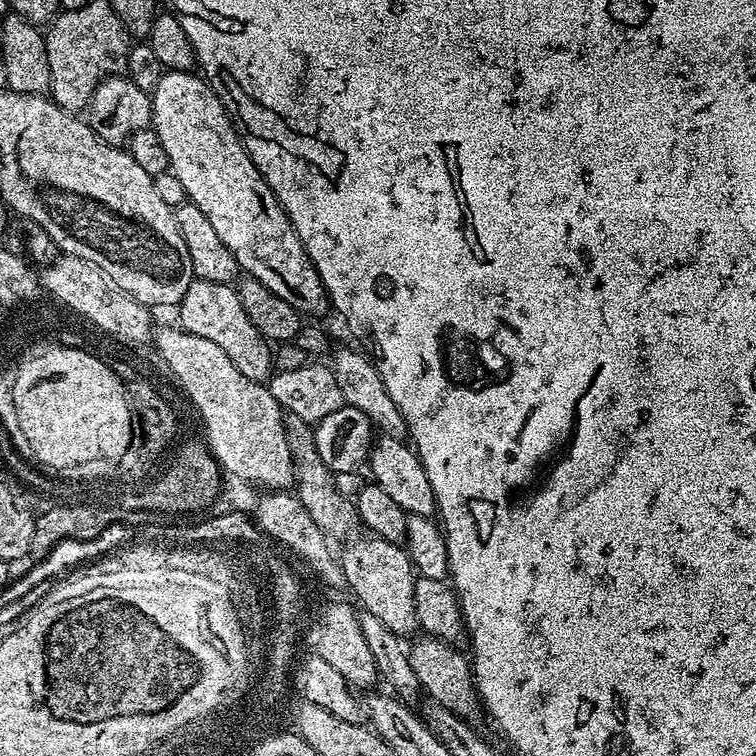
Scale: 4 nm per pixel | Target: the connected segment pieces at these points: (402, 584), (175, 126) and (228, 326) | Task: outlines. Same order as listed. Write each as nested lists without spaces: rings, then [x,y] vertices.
[[[363,535],[357,540],[349,539],[343,545],[345,548],[341,552],[339,549],[338,552],[347,591],[363,611],[374,614],[374,618],[379,618],[384,625],[390,626],[390,630],[394,630],[396,636],[411,637],[413,635],[411,632],[417,631],[418,628],[414,610],[417,573],[412,567],[412,560],[400,544],[386,542],[381,536]]]
[[[192,70],[165,71],[150,95],[151,127],[156,129],[158,142],[162,142],[162,147],[166,149],[170,171],[182,182],[187,203],[198,206],[198,210],[206,214],[206,222],[214,225],[218,238],[222,238],[230,254],[234,254],[241,269],[258,282],[262,282],[266,290],[278,294],[278,298],[286,298],[286,302],[290,302],[290,306],[294,306],[301,314],[320,312],[324,307],[327,309],[330,304],[328,293],[325,292],[320,275],[312,265],[312,259],[306,254],[290,218],[284,213],[283,206],[254,166],[248,151],[244,149],[244,141],[240,139],[239,131],[232,123],[223,102],[216,97],[215,90],[208,85],[203,75]]]
[[[193,279],[191,286],[178,305],[180,311],[179,327],[190,334],[198,334],[198,338],[207,338],[215,342],[238,366],[239,372],[246,374],[246,378],[267,381],[273,375],[272,348],[269,341],[246,318],[246,312],[242,310],[240,295],[232,284],[215,284],[205,280]]]

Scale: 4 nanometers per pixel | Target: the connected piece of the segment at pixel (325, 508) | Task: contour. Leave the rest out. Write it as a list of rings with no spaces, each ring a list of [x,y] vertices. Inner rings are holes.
[[[293,412],[287,414],[292,418],[290,420],[285,415],[284,432],[288,436],[288,445],[292,455],[294,494],[300,499],[302,506],[306,506],[306,514],[310,514],[310,518],[314,518],[314,526],[318,526],[318,530],[322,530],[324,535],[333,541],[340,539],[343,541],[349,535],[347,532],[352,527],[357,527],[356,505],[349,497],[336,489],[334,474],[324,465],[322,458],[318,458],[318,446],[314,446],[313,425],[298,418],[298,414]]]

